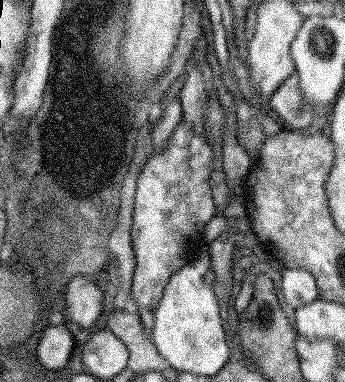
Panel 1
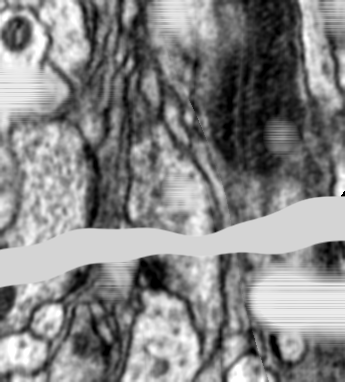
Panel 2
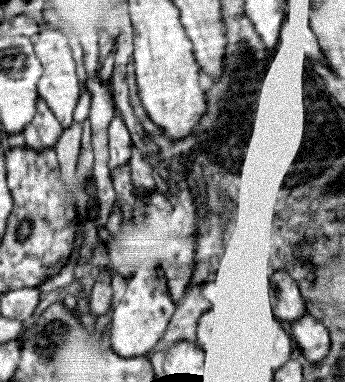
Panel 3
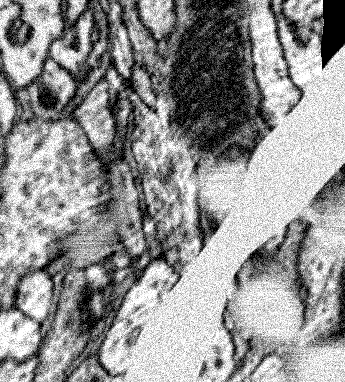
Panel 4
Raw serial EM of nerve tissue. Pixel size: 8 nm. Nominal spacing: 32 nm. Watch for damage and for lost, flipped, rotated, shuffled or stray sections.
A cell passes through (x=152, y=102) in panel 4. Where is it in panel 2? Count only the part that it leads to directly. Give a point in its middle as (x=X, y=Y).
(x=171, y=111)

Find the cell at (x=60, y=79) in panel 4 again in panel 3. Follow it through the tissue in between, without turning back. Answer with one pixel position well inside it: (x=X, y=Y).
(x=46, y=127)

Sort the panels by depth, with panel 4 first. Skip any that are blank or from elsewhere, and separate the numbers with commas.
4, 2, 1, 3

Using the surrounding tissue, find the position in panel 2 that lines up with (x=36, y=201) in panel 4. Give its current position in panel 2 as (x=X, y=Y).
(x=47, y=204)

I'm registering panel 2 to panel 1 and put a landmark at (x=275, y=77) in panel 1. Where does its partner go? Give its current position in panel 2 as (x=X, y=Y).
(x=67, y=72)

